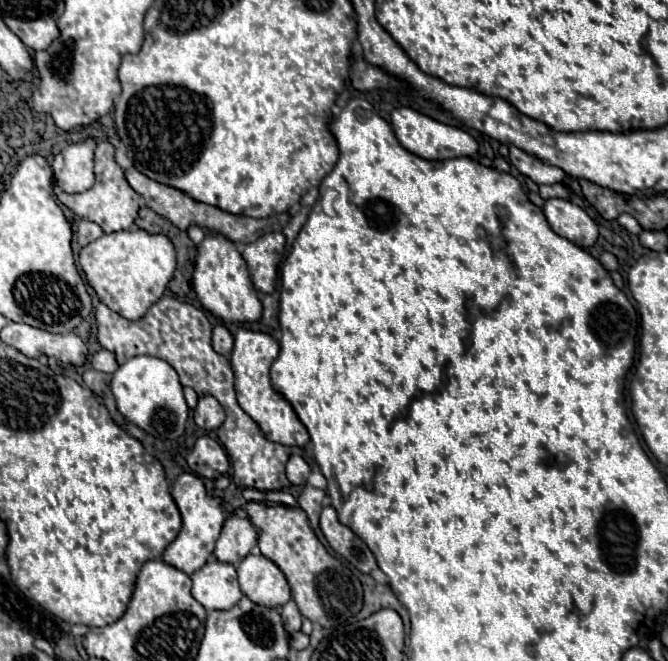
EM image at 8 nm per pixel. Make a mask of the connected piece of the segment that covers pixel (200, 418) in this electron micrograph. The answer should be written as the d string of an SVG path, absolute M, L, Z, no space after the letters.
M204 395L198 399L198 405L194 409L194 421L200 429L218 429L224 421L226 413L224 413L224 407L212 397L212 395Z

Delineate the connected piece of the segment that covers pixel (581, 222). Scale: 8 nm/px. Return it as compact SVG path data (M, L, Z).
M546 199L544 215L550 227L564 239L576 243L578 247L590 247L598 239L598 227L590 215L564 199Z

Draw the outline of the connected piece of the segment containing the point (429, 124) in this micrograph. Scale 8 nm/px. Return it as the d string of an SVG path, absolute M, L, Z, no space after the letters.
M398 107L392 111L390 115L390 125L394 129L394 135L398 137L398 141L412 153L424 157L424 159L452 159L452 157L470 157L476 153L478 143L474 141L474 137L470 137L466 131L452 127L452 125L444 125L428 115L422 115L410 107Z

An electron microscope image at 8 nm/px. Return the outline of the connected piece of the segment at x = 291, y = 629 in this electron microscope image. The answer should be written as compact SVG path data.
M290 599L290 601L282 607L282 619L284 619L284 627L288 629L288 633L296 633L296 631L300 631L302 615L300 615L298 605L294 603L294 599Z

